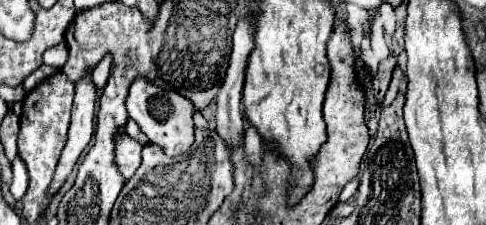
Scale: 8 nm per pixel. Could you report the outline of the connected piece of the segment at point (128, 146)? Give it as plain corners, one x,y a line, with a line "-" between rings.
118,133
118,141
114,141
114,147
116,147
116,165
118,165
118,171
122,173
124,179
130,179
136,169
140,167
140,151
142,151
142,145
138,141
134,141
132,137
128,137
128,133

